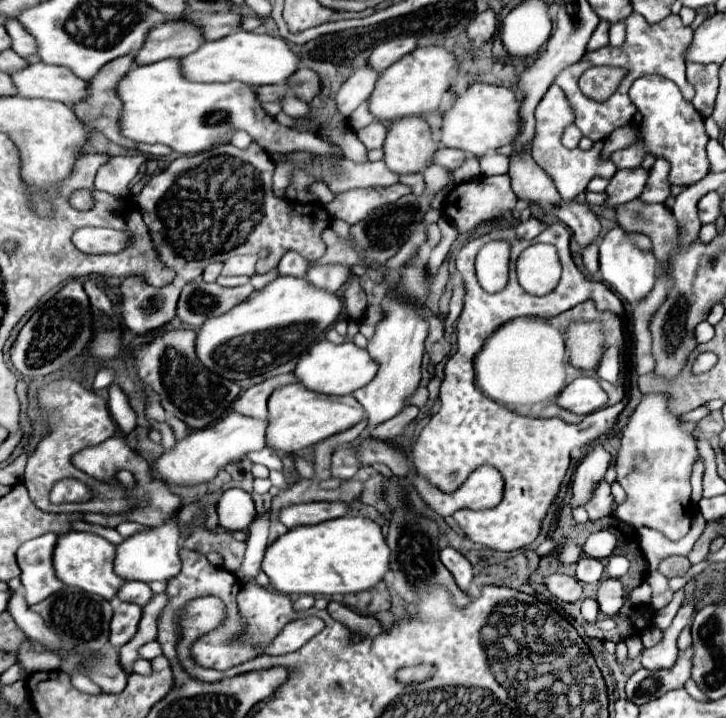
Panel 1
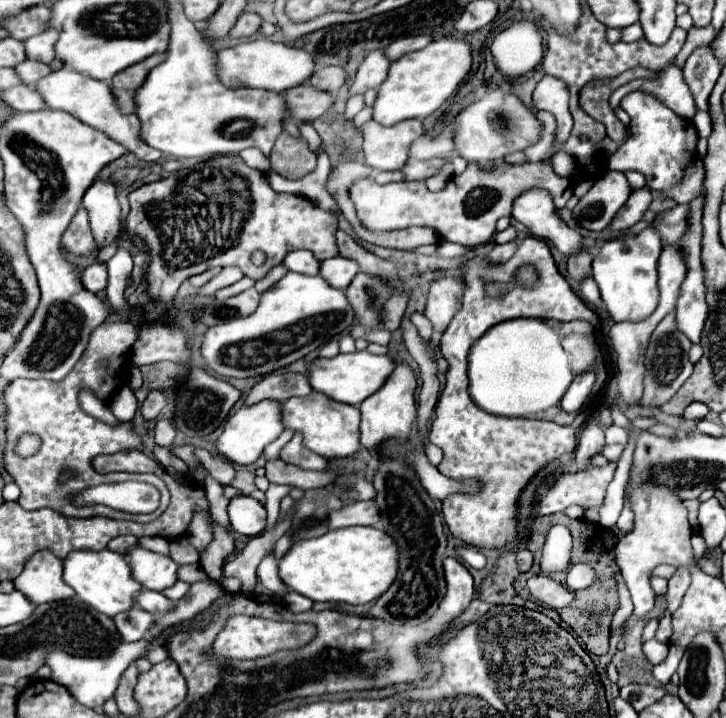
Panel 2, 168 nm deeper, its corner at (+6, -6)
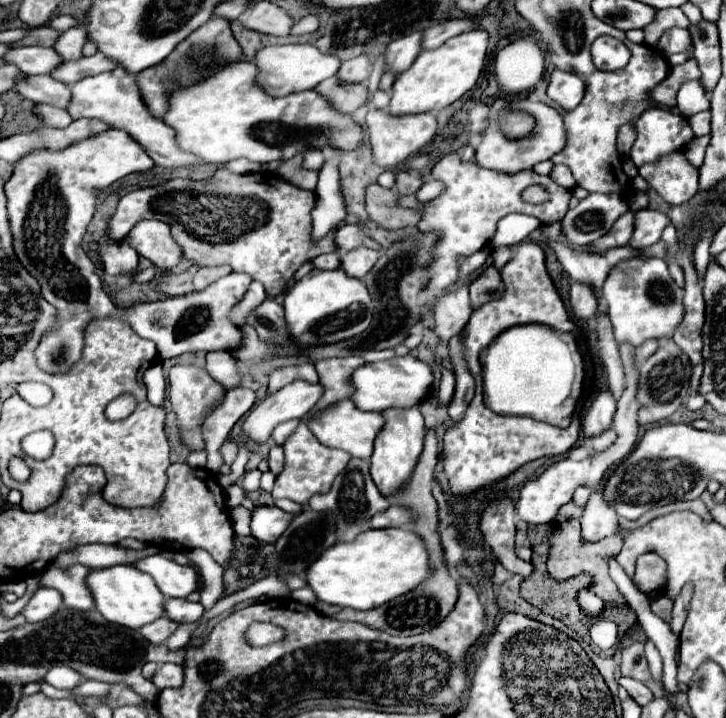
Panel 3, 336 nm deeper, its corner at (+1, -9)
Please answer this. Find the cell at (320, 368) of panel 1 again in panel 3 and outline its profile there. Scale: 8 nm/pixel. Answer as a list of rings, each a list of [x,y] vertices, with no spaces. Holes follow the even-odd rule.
[[[412,355],[392,357],[386,361],[366,363],[360,369],[356,369],[350,377],[350,385],[354,389],[350,399],[358,409],[364,411],[382,411],[388,407],[412,407],[428,395],[432,381],[434,377],[426,363],[414,359]]]

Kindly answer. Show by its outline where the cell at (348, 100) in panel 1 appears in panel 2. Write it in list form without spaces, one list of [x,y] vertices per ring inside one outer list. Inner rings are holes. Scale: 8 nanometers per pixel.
[[[385,48],[373,50],[357,70],[357,76],[351,84],[351,96],[365,94],[369,88],[377,88],[387,78],[389,66],[391,66],[391,60],[385,56]]]

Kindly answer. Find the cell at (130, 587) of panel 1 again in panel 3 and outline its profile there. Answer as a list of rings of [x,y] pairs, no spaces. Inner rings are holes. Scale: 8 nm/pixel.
[[[166,599],[164,601],[164,615],[172,621],[198,621],[204,613],[204,607],[200,603],[190,603],[186,599]]]

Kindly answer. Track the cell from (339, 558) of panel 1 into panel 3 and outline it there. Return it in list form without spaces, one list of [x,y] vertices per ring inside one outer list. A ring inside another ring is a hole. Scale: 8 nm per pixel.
[[[368,529],[362,531],[354,541],[338,541],[336,545],[330,545],[306,569],[306,583],[318,601],[340,607],[372,609],[414,589],[426,577],[430,577],[430,573],[432,569],[428,563],[426,545],[414,531]]]

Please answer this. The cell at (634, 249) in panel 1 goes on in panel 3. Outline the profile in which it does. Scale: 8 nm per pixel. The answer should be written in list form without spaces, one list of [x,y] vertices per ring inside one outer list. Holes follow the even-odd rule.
[[[648,257],[648,261],[624,261],[624,265],[616,265],[612,273],[608,275],[608,281],[604,283],[604,301],[608,305],[608,315],[614,325],[614,337],[618,343],[632,343],[634,347],[642,345],[646,339],[668,339],[674,333],[674,327],[680,323],[684,307],[682,307],[682,289],[676,287],[672,281],[668,267],[658,257]]]

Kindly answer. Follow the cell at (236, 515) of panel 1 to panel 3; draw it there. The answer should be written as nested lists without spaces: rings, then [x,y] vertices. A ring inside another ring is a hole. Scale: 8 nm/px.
[[[260,505],[250,515],[252,537],[256,537],[262,543],[274,543],[284,533],[284,529],[292,521],[292,517],[294,515],[288,515],[274,505],[270,505],[270,507]]]

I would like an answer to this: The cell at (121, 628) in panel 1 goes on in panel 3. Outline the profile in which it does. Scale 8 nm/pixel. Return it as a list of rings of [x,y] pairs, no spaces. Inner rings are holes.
[[[160,617],[160,619],[156,619],[156,621],[152,621],[152,623],[144,625],[144,627],[140,627],[138,633],[142,633],[142,637],[148,637],[148,641],[152,641],[154,645],[158,645],[158,643],[166,641],[176,631],[176,627],[178,627],[178,623],[170,621],[168,617]]]

